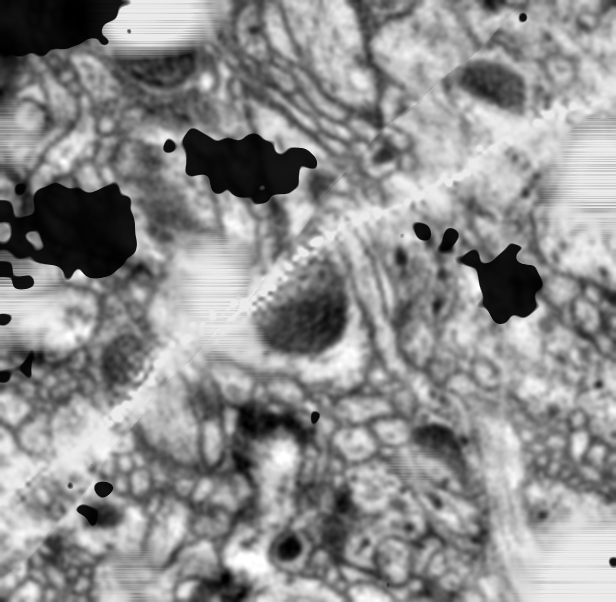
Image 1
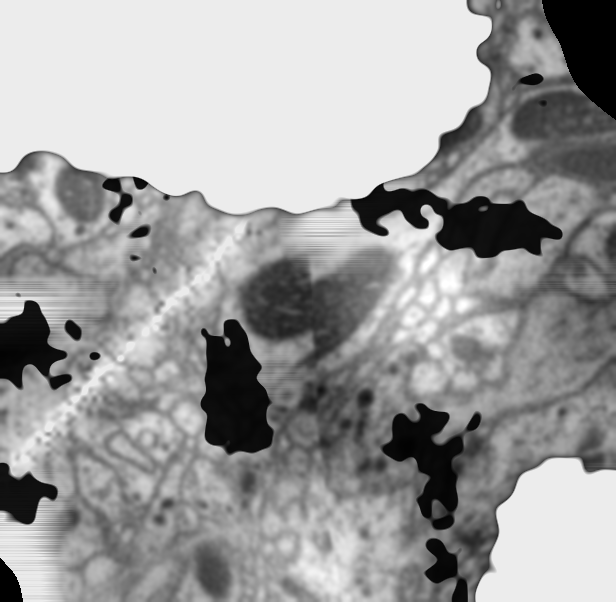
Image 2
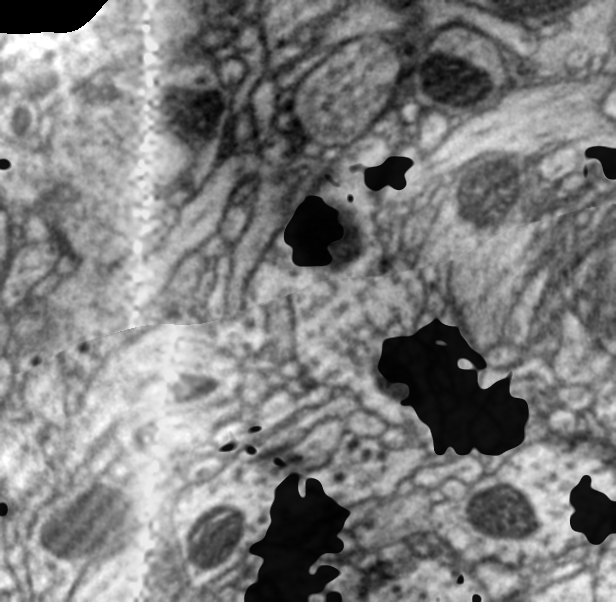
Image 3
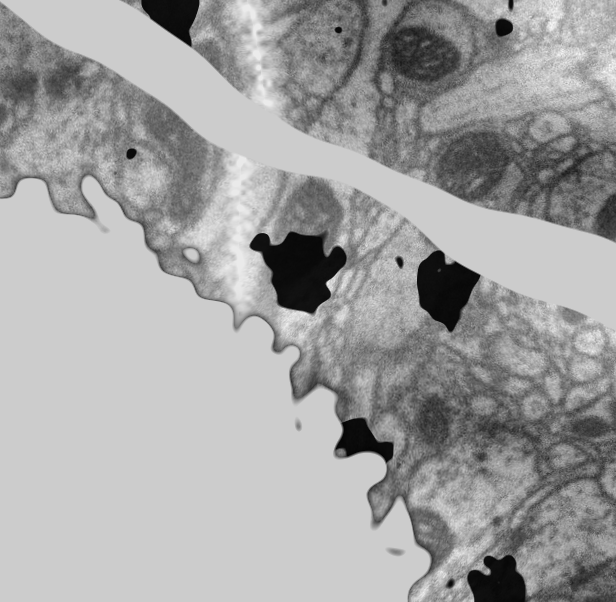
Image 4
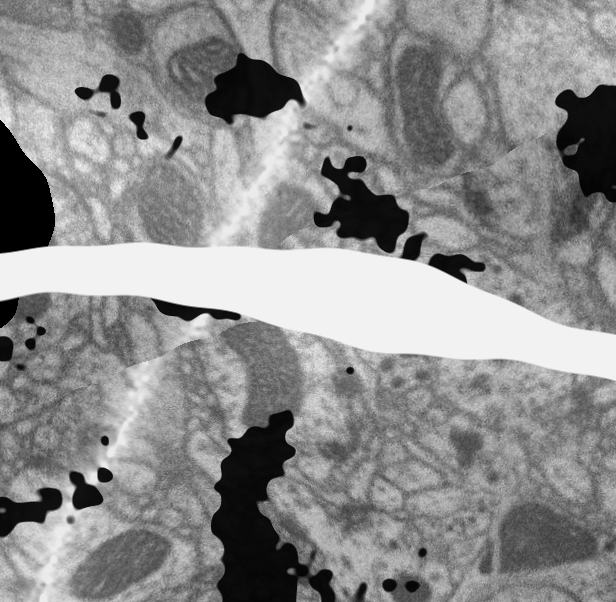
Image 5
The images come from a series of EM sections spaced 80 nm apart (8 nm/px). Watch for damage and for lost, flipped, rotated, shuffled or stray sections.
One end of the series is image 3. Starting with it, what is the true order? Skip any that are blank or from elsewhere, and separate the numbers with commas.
3, 4, 5, 2, 1

